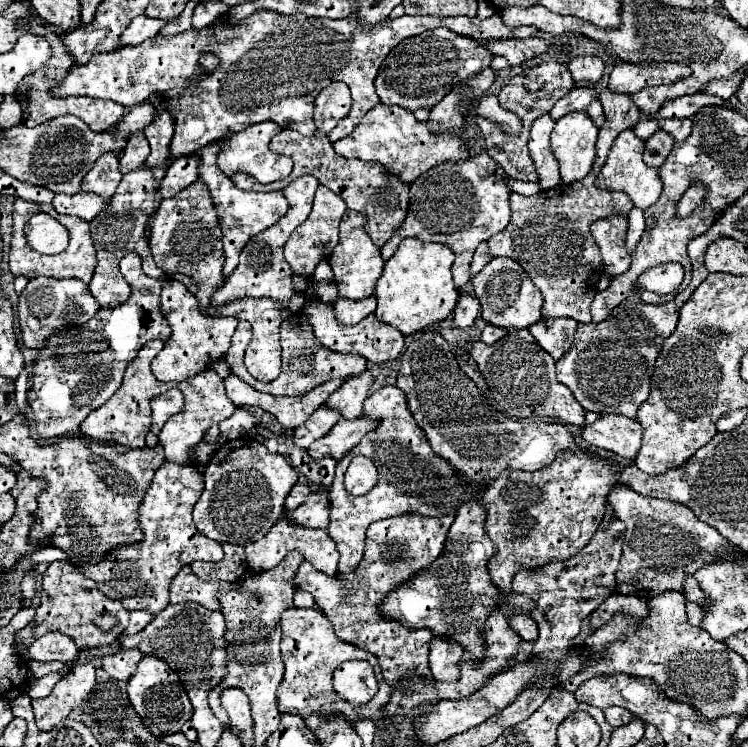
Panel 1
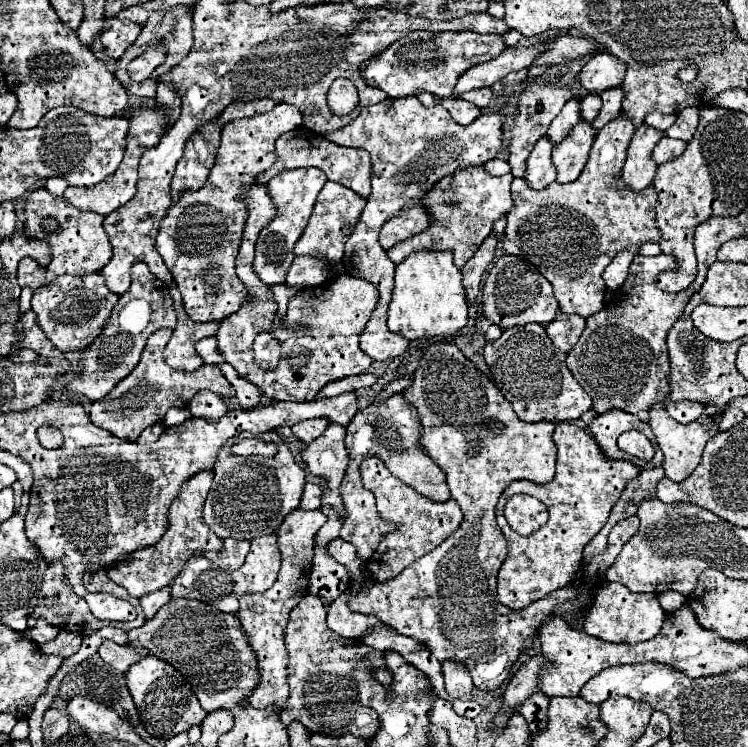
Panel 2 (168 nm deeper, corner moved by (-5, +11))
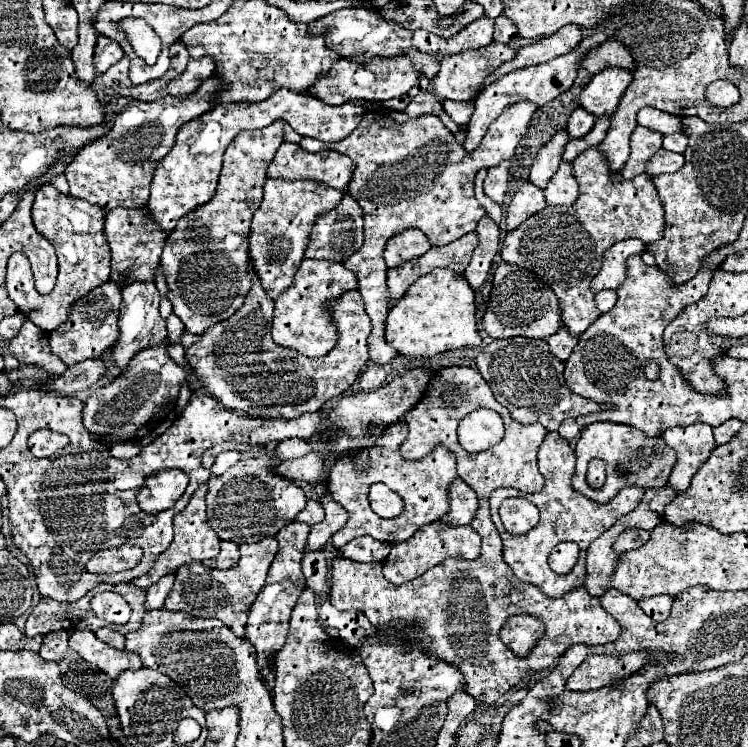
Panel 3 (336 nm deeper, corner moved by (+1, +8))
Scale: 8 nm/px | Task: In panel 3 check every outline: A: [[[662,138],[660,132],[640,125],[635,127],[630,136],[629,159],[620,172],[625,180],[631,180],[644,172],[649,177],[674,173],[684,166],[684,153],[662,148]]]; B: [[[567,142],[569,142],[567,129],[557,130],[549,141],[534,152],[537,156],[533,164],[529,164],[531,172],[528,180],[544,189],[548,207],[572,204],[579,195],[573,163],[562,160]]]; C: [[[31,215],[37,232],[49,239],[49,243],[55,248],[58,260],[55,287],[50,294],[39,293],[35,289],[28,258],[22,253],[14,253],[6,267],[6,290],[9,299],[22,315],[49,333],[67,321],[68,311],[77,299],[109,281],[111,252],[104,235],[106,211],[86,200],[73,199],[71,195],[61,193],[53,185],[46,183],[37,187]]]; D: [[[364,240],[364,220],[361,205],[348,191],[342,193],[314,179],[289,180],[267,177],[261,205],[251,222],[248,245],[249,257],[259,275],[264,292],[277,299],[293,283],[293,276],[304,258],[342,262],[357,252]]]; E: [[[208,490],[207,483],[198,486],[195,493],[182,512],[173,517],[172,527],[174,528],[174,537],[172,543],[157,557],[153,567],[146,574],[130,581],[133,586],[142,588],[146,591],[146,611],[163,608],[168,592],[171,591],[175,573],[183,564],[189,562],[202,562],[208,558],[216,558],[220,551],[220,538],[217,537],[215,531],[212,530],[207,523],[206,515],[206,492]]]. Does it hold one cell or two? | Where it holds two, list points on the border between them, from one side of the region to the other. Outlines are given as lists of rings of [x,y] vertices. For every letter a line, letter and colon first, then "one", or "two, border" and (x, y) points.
A: two, border (661, 148), (645, 163), (646, 172)
B: two, border (561, 158), (552, 176), (545, 184), (545, 188)
C: one
D: two, border (343, 193), (334, 207), (325, 211), (311, 224), (304, 257)
E: two, border (174, 573), (169, 572), (165, 574), (155, 584), (145, 590)

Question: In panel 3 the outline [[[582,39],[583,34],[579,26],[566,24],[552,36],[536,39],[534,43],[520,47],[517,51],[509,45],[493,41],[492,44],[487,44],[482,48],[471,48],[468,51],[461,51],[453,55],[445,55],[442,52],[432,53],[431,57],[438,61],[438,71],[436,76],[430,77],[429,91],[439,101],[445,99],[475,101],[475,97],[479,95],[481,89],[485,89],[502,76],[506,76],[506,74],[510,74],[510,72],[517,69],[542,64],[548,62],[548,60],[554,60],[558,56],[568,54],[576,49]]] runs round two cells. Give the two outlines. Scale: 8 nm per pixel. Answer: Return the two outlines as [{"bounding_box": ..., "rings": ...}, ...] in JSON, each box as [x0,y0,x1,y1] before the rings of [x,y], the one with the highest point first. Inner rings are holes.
[{"bounding_box":[482,24,583,89],"rings":[[[566,24],[552,36],[536,39],[534,43],[520,47],[513,59],[501,64],[485,78],[482,89],[517,69],[542,64],[548,60],[554,60],[558,56],[568,54],[576,49],[582,39],[583,34],[579,26]]]},{"bounding_box":[429,42,517,101],"rings":[[[494,42],[487,44],[482,48],[471,48],[468,51],[461,51],[453,55],[445,55],[445,53],[432,53],[431,57],[438,61],[438,71],[436,76],[430,77],[431,84],[429,91],[439,101],[445,99],[455,101],[475,101],[482,89],[485,78],[491,74],[501,64],[514,58],[517,54],[516,50],[509,45]]]}]

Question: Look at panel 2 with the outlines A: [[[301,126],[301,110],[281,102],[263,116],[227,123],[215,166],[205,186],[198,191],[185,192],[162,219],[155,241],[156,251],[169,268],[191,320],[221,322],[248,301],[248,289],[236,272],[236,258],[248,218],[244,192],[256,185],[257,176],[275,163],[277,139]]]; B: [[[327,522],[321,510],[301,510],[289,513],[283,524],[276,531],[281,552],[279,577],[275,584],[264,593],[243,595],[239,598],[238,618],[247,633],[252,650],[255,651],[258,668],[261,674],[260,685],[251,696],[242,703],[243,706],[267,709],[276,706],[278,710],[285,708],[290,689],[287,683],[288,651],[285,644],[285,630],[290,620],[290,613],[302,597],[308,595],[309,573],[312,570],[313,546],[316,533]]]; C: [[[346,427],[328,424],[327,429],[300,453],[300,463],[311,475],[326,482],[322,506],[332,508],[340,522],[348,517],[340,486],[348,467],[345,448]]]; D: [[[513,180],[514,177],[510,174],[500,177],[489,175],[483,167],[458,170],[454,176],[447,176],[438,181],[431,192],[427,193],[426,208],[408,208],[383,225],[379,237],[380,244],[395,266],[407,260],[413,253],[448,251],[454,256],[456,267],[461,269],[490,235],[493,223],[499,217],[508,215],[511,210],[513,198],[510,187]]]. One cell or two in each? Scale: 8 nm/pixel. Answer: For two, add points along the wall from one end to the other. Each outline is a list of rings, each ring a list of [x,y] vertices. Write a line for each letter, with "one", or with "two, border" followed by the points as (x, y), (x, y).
A: one
B: one
C: one
D: two, border (426, 208), (429, 228), (397, 243), (386, 252)

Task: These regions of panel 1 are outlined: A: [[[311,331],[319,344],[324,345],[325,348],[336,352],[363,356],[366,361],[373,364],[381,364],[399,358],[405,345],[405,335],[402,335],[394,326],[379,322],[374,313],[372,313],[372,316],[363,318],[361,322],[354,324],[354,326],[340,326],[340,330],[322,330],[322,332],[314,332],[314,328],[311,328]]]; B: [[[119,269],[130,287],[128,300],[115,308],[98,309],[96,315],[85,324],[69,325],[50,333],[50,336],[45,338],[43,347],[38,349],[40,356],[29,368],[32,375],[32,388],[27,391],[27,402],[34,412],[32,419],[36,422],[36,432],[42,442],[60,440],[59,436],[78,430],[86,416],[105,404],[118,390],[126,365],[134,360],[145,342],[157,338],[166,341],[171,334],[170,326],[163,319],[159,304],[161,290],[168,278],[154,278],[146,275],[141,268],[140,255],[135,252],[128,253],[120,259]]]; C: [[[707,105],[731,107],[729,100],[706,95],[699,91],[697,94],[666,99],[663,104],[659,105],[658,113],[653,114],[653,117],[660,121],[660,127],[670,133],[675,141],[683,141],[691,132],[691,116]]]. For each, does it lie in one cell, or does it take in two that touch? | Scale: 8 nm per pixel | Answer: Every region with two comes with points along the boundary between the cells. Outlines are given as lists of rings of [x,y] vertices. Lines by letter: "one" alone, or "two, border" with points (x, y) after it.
A: one
B: one
C: two, border (690, 118), (673, 116), (660, 121)

